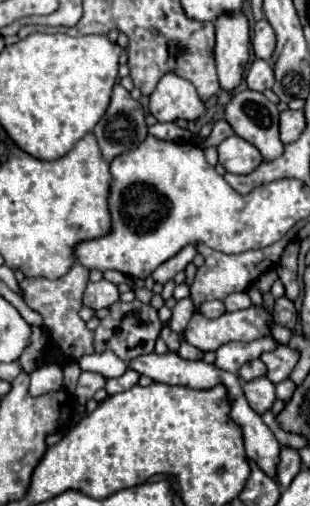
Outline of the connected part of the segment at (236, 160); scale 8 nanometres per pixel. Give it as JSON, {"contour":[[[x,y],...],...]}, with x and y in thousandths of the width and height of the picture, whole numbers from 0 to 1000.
{"contour":[[[748,267],[703,287],[703,314],[742,342],[813,342],[845,322],[839,298],[768,267]]]}

